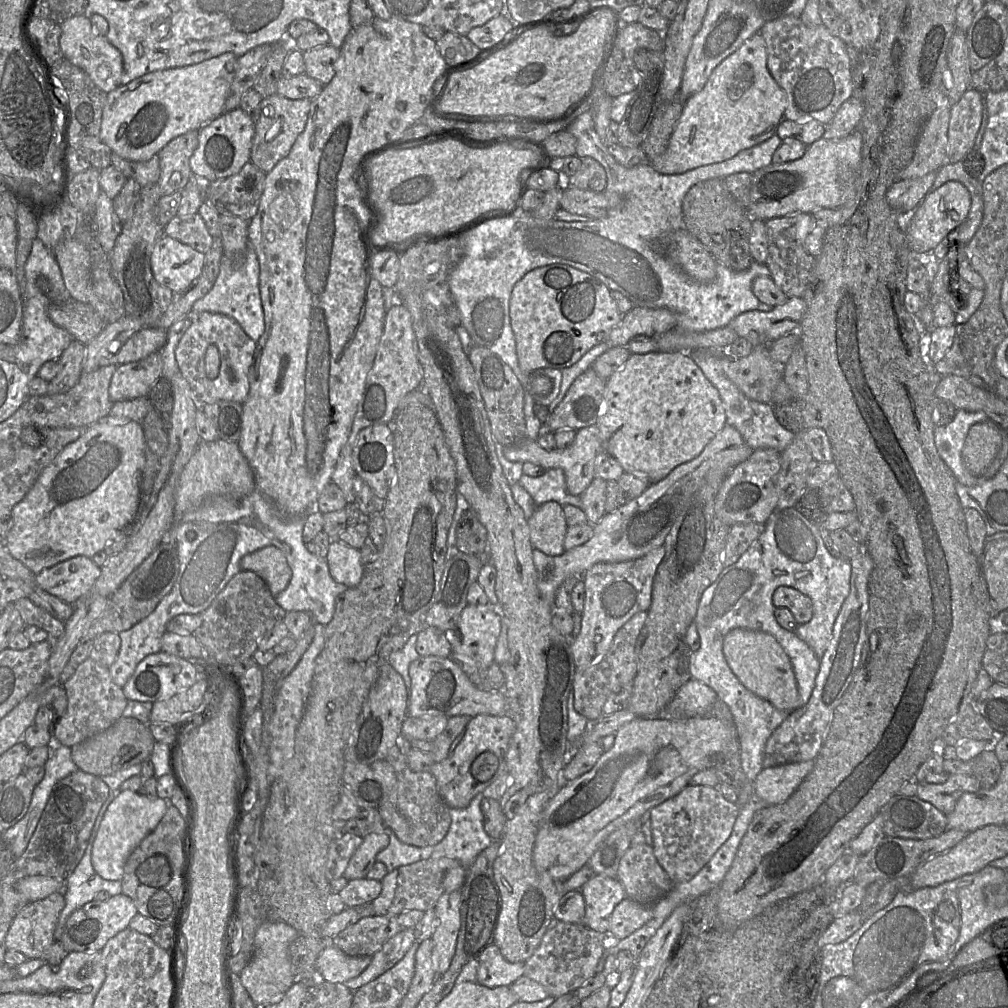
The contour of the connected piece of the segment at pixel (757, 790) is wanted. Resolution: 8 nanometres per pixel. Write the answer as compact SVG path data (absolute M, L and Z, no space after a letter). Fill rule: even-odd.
M814 760L763 768L754 781L754 793L769 805L785 802L814 767Z

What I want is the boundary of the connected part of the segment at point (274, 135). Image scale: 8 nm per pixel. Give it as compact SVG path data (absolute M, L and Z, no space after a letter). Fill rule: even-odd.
M273 94L262 99L259 118L255 122L255 134L252 139L250 161L265 173L290 152L298 135L305 129L311 99L289 99Z

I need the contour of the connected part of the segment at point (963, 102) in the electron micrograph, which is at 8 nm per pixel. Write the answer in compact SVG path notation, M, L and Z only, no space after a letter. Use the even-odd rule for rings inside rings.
M971 87L951 107L946 163L963 161L974 148L984 107L984 94Z

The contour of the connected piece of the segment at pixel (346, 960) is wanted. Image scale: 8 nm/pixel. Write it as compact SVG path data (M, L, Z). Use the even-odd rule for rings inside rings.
M330 942L318 956L315 968L319 980L346 983L359 976L370 964L371 956L349 956Z

